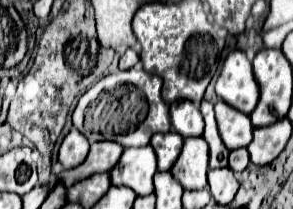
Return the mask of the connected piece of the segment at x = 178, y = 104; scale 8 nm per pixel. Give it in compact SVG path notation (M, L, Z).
M175 101L171 103L171 125L181 137L201 137L203 117L199 107L191 101Z

